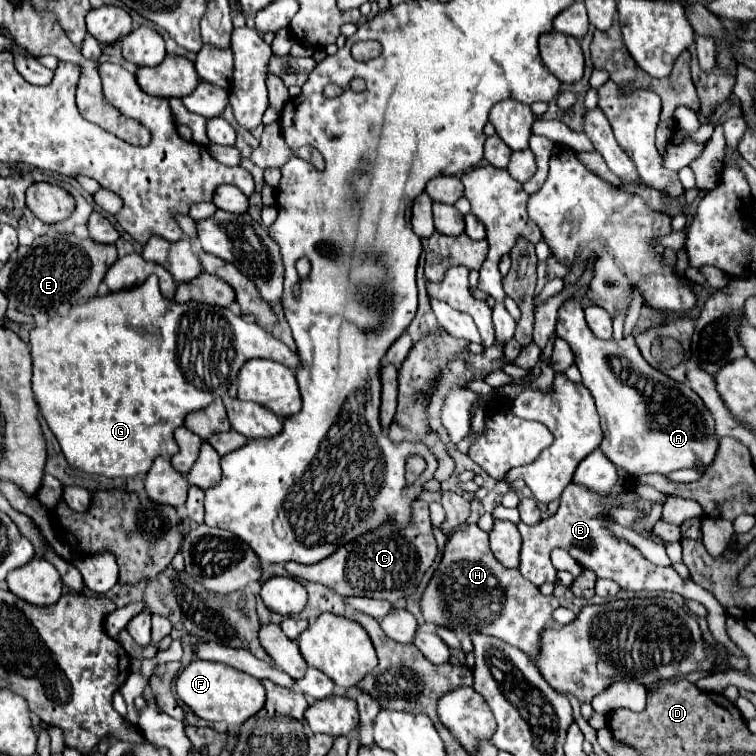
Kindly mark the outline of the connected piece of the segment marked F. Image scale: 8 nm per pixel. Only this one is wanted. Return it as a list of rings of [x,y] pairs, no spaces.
[[[192,661],[176,679],[176,693],[186,703],[194,715],[198,715],[204,721],[226,721],[228,725],[240,727],[248,717],[256,715],[266,701],[266,693],[262,683],[244,673],[236,671],[234,667],[228,667],[224,663],[208,663],[208,661]]]

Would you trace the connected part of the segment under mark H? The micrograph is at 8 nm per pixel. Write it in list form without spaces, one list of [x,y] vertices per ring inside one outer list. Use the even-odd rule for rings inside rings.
[[[466,525],[450,535],[444,557],[420,601],[426,621],[444,625],[456,633],[486,633],[498,637],[530,657],[540,653],[542,631],[556,627],[552,619],[556,607],[558,599],[554,595],[542,595],[518,569],[506,569],[496,561],[488,545],[488,535],[478,525]]]

